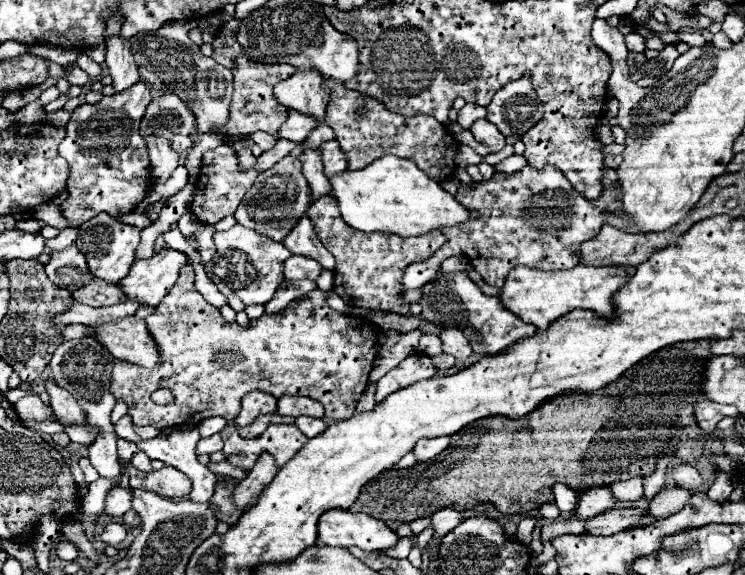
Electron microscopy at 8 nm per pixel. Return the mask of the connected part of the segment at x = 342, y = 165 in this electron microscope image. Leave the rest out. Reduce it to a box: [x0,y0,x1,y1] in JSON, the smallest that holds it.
[320,140,346,178]

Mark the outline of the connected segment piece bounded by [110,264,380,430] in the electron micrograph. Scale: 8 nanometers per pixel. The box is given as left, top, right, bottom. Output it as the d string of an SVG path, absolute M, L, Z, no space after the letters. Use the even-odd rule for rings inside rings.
M190 264L180 270L180 276L168 296L164 296L156 312L146 318L146 326L158 344L162 364L154 370L146 370L130 362L116 360L110 392L128 404L128 416L132 418L132 424L154 426L158 430L172 426L196 426L210 416L234 420L240 412L240 400L252 390L262 390L276 398L308 396L324 406L326 418L350 418L368 386L368 374L374 366L380 334L380 328L368 320L334 312L326 304L326 296L322 292L304 294L302 302L292 302L284 312L274 316L262 314L260 318L250 320L250 326L242 328L236 322L226 322L220 310L206 302L204 296L194 288L194 268ZM158 388L168 388L174 394L174 402L166 406L154 404L150 394Z

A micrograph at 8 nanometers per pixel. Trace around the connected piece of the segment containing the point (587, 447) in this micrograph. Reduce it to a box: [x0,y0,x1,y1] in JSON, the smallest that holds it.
[349,340,712,530]

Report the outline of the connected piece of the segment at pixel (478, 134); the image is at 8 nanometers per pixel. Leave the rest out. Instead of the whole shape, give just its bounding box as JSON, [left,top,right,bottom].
[470,120,506,152]

